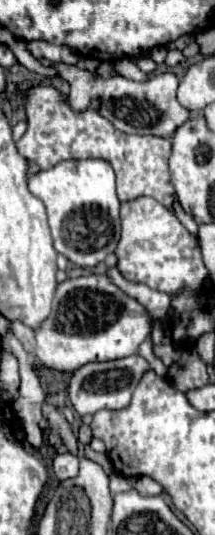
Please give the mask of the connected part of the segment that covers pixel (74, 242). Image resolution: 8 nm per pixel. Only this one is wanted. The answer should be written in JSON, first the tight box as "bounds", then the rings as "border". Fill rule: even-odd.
{"bounds":[29,160,121,268],"border":[[[65,160],[55,164],[49,170],[41,170],[29,178],[29,190],[37,196],[49,216],[53,246],[59,254],[69,258],[75,266],[93,268],[105,260],[107,254],[115,252],[121,236],[121,218],[119,218],[119,198],[115,190],[115,172],[105,160]]]}

